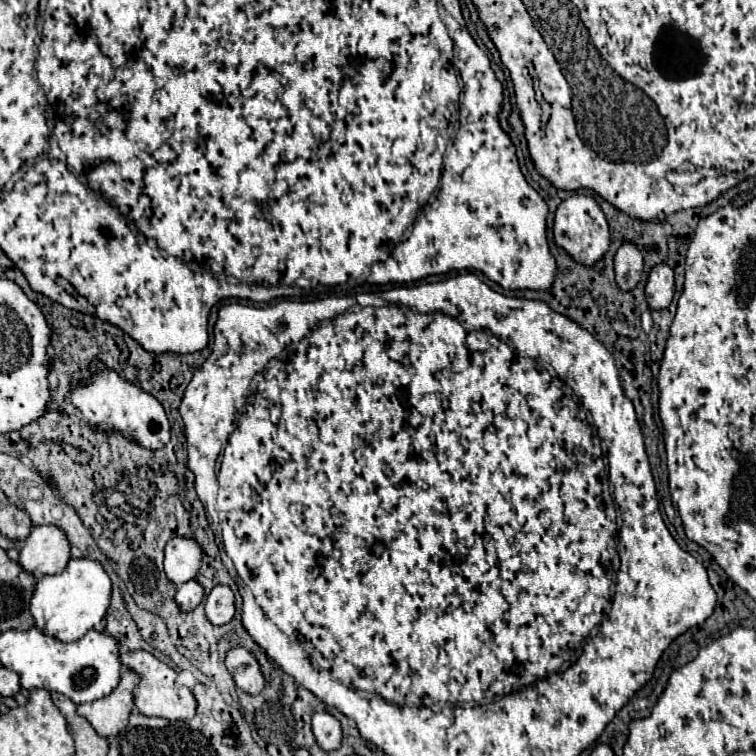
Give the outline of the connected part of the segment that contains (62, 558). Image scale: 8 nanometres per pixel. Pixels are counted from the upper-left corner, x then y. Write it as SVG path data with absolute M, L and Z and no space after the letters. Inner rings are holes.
M55 524L35 526L27 536L19 564L33 572L35 576L43 574L57 574L69 562L69 540L65 532Z

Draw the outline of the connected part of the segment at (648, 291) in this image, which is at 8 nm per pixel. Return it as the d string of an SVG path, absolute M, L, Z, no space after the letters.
M657 264L653 266L649 278L647 278L647 286L645 286L645 296L647 302L653 310L661 310L667 308L673 300L673 292L675 292L675 272L669 264Z

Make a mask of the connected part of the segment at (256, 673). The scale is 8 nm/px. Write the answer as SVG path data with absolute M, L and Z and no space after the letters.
M241 646L229 650L227 658L225 658L225 664L227 664L227 670L231 672L235 684L241 690L245 690L249 694L259 694L263 690L265 676L259 668L257 658L249 650L245 650Z

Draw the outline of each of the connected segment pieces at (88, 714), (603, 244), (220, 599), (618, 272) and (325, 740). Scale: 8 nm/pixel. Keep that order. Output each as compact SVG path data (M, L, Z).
M123 668L119 686L109 694L89 704L79 704L77 712L85 716L99 736L111 738L129 724L129 714L133 708L133 692L139 684L137 672Z
M575 194L557 206L553 236L555 236L557 246L565 248L573 256L573 260L585 266L595 264L609 248L609 226L607 226L605 214L601 206L597 204L597 200L585 194Z
M215 586L205 602L205 614L215 626L227 624L235 616L235 596L229 586Z
M623 242L615 254L615 276L621 290L631 290L641 280L643 256L635 244Z
M317 712L313 714L313 722L311 722L313 734L317 738L317 744L321 744L321 748L325 750L335 750L341 744L341 722L329 714L329 712Z

